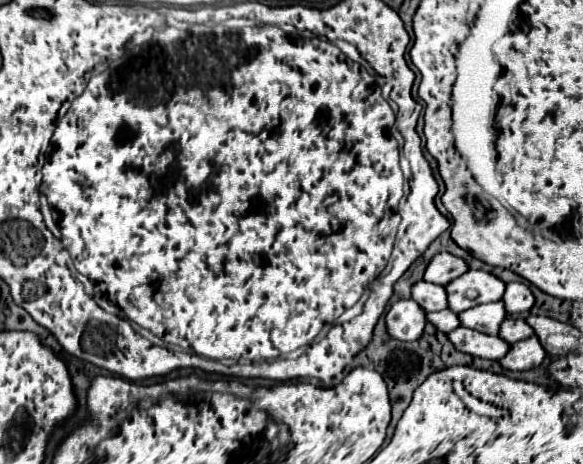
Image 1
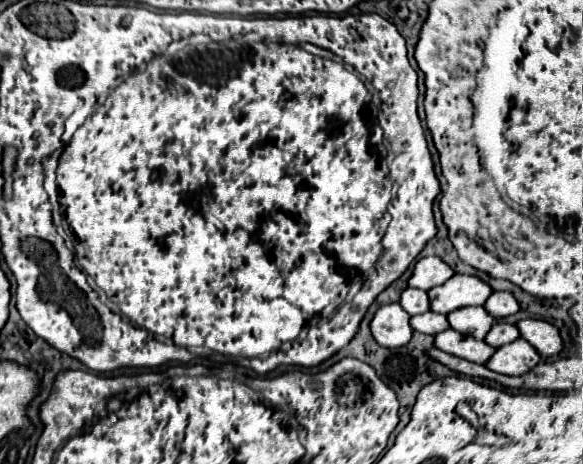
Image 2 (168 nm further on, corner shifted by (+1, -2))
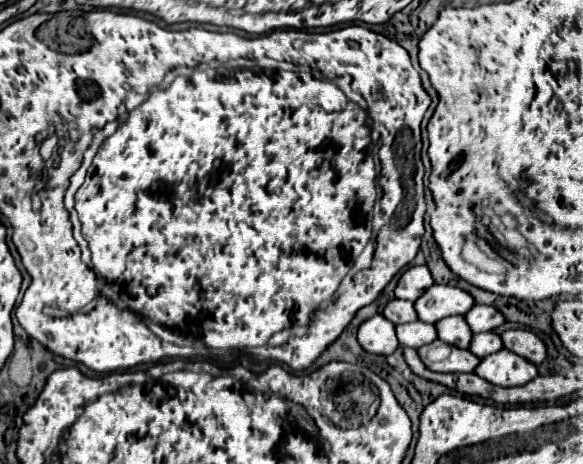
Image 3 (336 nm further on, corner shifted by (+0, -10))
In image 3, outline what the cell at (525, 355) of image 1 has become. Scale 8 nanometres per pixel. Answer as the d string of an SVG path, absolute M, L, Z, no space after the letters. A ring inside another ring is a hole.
M494 352L480 360L478 368L474 370L480 378L488 380L496 386L522 386L538 374L536 366L528 360L522 360L522 356L514 356L514 352Z

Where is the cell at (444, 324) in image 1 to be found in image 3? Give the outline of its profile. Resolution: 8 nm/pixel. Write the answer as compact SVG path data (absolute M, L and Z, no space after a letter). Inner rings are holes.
M420 320L408 322L408 324L398 324L396 336L398 336L400 346L408 346L408 348L420 348L422 344L430 344L438 338L434 334L434 326L420 322Z

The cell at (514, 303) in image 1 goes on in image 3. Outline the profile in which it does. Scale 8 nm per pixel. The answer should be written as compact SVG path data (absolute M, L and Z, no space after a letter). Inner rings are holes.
M474 304L470 308L470 312L466 312L464 318L472 332L488 332L504 322L504 316L496 308L480 306L480 304Z

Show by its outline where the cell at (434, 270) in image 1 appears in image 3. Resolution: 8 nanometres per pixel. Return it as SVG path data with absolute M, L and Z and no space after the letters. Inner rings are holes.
M412 266L412 268L408 268L408 270L400 276L394 294L396 294L396 298L414 302L414 300L416 300L418 296L422 296L422 292L426 292L426 288L430 288L432 284L434 284L434 280L432 280L432 276L430 276L430 272L428 272L426 266Z

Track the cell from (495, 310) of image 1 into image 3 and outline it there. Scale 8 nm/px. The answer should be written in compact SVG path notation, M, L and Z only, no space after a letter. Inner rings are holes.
M450 316L446 320L438 320L438 324L434 324L436 332L438 332L438 340L444 340L450 346L456 348L468 348L470 340L472 340L472 332L466 326L466 320L462 316Z

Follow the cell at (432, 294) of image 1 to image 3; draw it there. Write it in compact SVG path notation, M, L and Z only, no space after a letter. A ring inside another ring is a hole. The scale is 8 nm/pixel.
M390 300L384 310L382 316L388 318L392 324L402 324L402 322L414 322L416 320L416 312L414 312L414 304L408 300Z

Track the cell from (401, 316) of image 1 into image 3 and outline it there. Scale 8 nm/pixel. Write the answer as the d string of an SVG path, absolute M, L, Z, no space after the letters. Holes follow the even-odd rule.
M376 314L358 326L358 342L370 354L390 354L398 348L398 338L394 336L394 324L384 316Z

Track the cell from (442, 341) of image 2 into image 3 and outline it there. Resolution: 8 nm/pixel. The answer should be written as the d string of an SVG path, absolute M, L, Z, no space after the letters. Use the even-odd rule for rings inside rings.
M440 340L426 344L422 348L418 348L418 356L424 362L424 366L432 372L474 372L474 368L480 364L480 358L476 358L470 350L460 350L460 348L450 348L450 354L444 360L432 362L428 358L428 350L442 346Z

